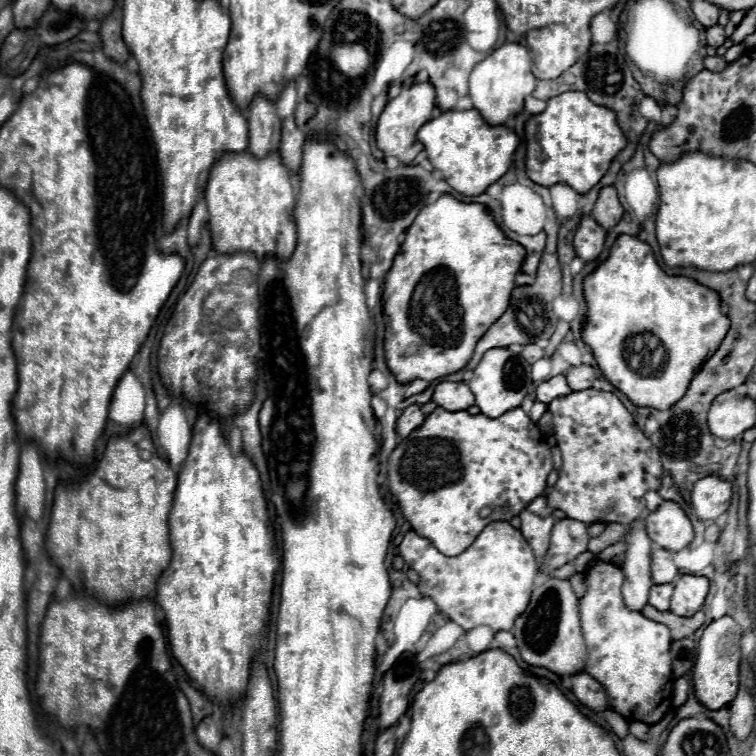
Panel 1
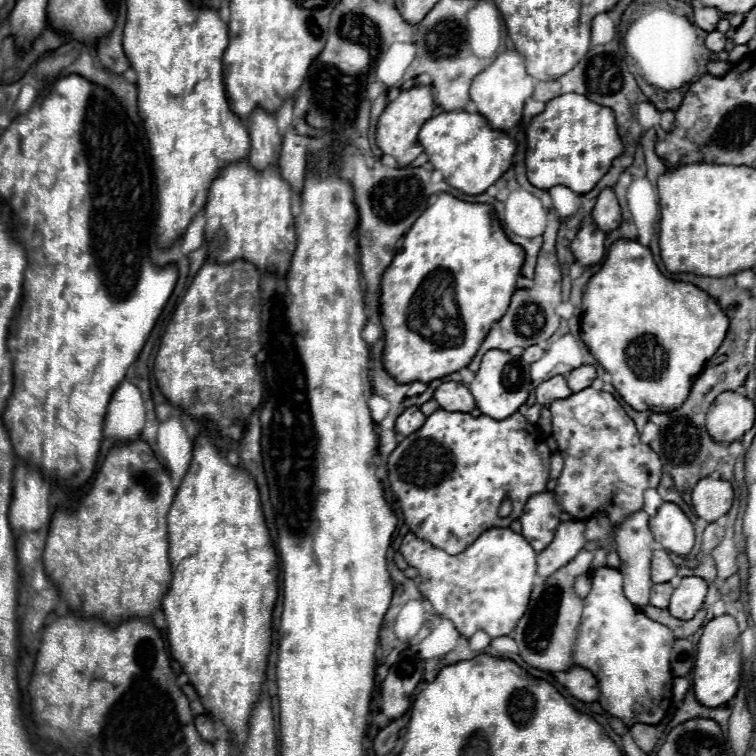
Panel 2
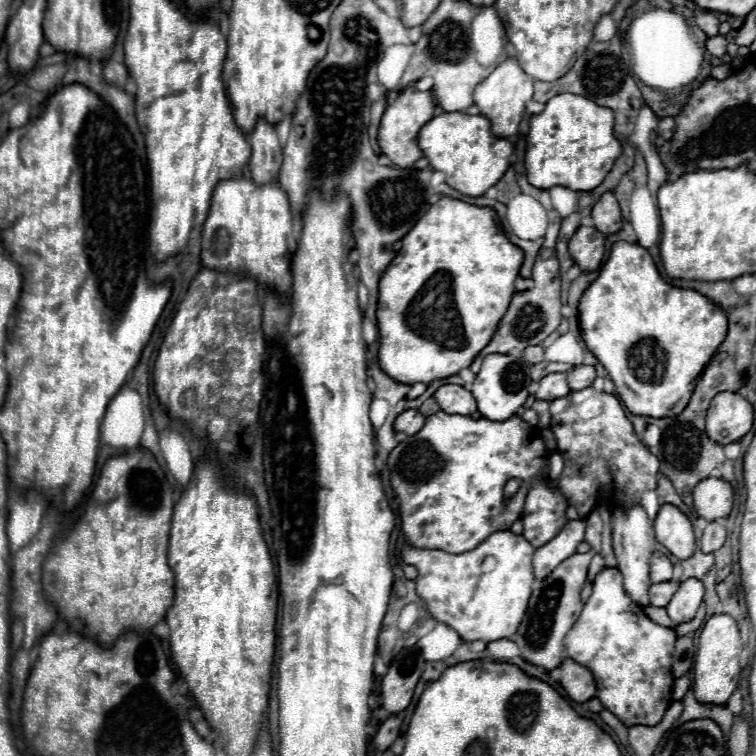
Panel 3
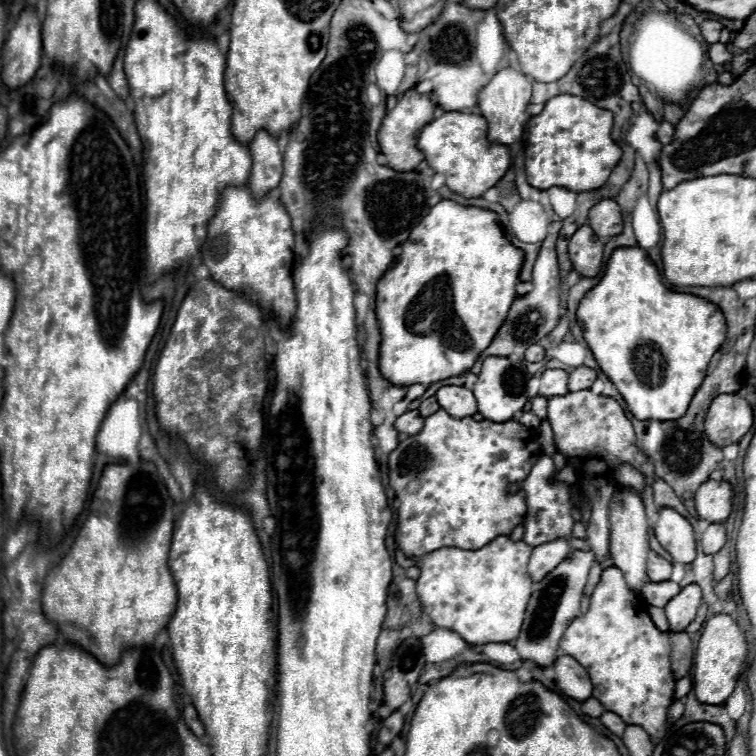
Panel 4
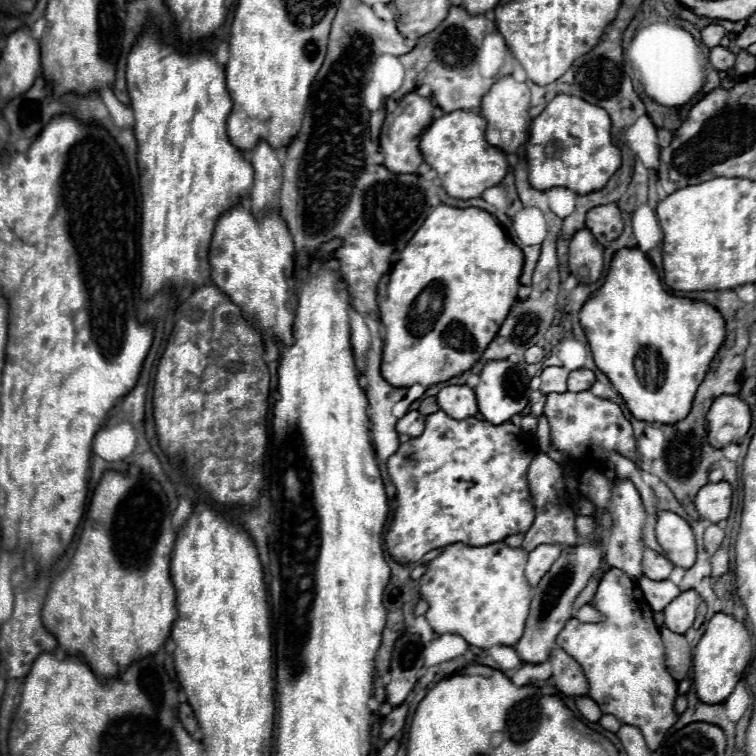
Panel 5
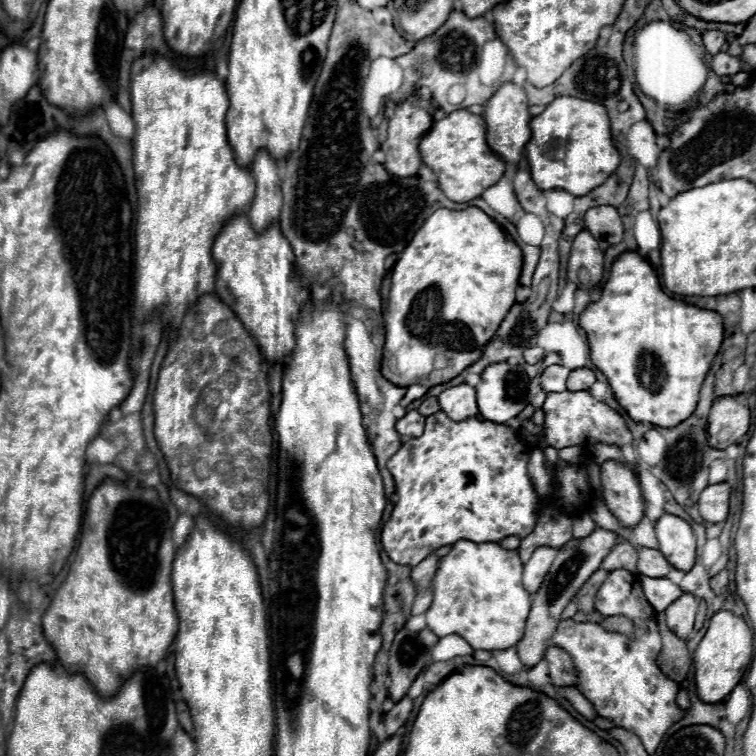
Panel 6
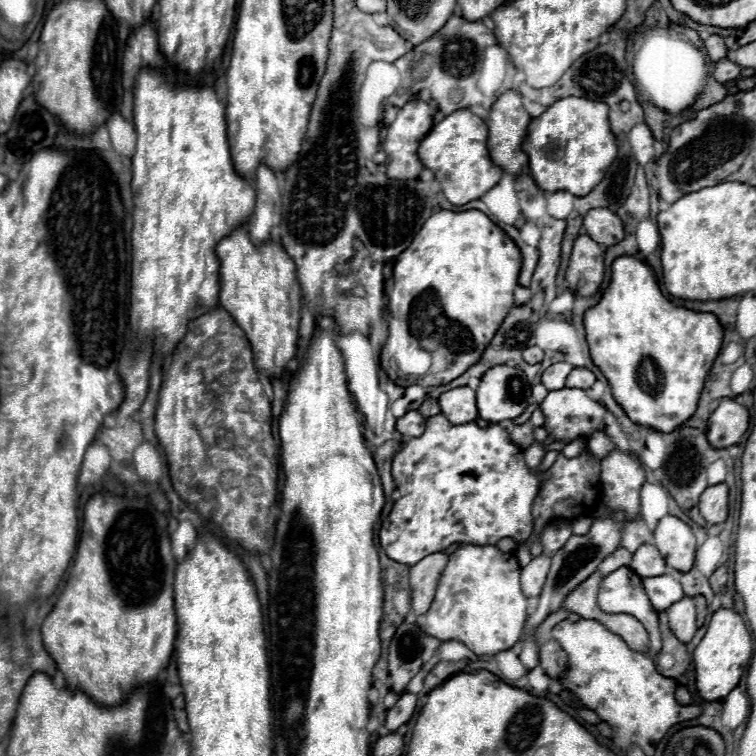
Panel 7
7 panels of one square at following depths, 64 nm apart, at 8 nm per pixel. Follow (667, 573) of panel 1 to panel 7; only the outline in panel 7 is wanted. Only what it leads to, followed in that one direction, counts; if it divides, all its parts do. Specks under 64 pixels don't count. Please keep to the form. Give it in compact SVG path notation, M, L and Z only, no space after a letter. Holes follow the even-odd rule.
M642 544L634 554L632 554L632 564L630 568L638 574L638 576L660 576L666 572L666 564L664 558L660 556L660 552L652 546L652 544Z

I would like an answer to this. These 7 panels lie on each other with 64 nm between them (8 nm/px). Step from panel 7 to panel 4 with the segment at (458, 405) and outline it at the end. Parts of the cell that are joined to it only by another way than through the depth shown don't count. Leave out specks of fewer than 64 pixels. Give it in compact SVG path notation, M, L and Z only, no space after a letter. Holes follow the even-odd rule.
M442 386L436 392L438 404L454 418L466 418L476 414L476 398L472 390L464 386Z

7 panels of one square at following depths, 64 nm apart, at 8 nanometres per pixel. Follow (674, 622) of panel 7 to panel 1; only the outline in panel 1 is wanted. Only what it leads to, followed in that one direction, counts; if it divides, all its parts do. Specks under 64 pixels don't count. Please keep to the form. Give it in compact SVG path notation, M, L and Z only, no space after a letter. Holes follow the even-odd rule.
M594 560L586 570L586 582L588 590L580 598L582 636L588 652L584 672L604 686L610 708L628 722L660 722L670 706L674 686L670 668L670 629L648 620L642 612L632 612L626 608L620 594L624 576L618 566ZM684 574L680 576L674 588L670 612L684 618L694 616L698 610L702 610L706 594L708 594L708 580L704 576Z

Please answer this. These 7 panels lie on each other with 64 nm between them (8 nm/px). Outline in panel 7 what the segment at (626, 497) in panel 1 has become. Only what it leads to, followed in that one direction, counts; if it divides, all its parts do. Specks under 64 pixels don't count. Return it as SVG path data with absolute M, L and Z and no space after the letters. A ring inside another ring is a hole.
M578 388L548 392L540 410L546 416L544 428L554 440L574 440L578 436L590 436L594 430L604 430L602 418L606 408Z

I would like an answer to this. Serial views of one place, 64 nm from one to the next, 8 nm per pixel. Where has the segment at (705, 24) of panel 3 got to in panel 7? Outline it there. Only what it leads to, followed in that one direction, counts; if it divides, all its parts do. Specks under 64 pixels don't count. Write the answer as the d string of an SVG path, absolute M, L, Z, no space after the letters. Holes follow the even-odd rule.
M710 36L704 44L706 44L706 52L708 52L708 56L710 56L712 62L726 58L728 50L726 50L726 46L724 46L724 38L720 38L720 36Z

